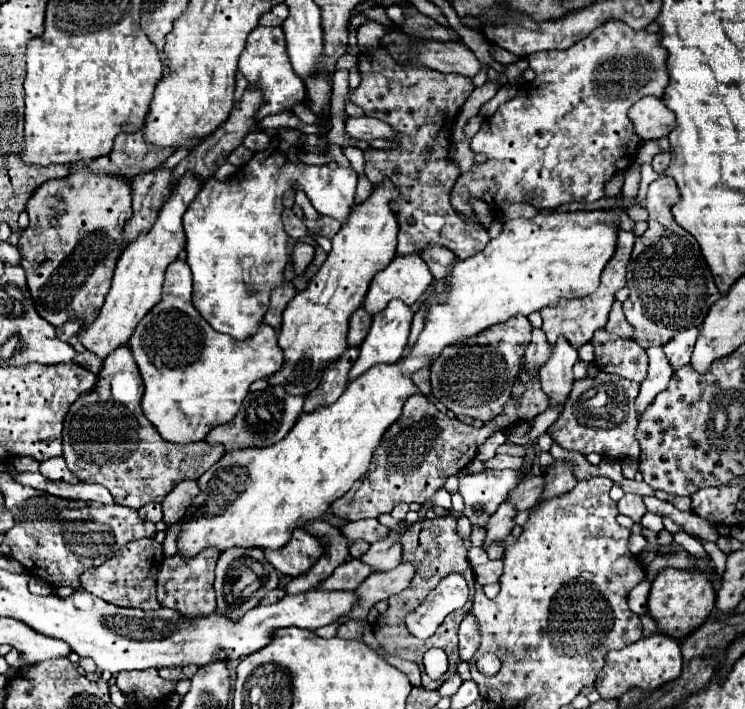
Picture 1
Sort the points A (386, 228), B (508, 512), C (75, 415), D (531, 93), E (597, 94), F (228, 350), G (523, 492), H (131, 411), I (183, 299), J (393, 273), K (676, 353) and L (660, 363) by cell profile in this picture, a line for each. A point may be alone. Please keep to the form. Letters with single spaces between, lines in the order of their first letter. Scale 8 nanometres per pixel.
A
B
C H
D E
F I
G
J
K
L

